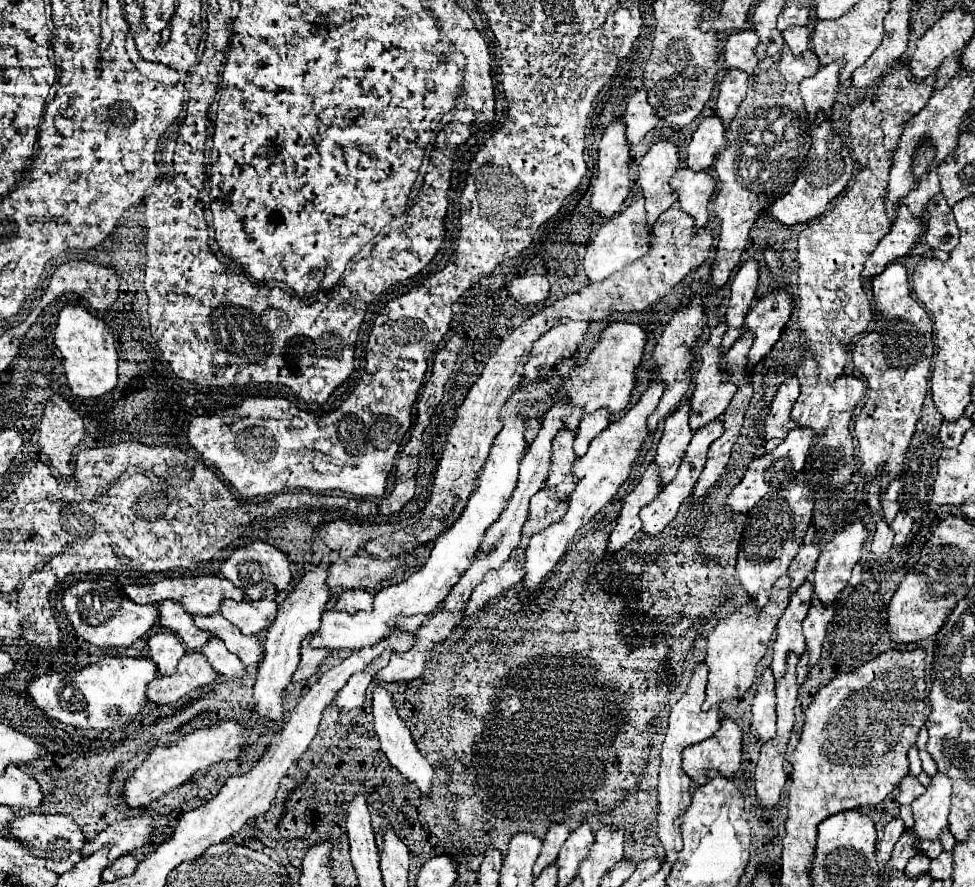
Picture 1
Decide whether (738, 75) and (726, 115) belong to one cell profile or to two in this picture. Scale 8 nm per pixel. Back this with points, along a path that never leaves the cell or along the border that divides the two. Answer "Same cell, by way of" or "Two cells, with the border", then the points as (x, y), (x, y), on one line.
Same cell, by way of (733, 87)

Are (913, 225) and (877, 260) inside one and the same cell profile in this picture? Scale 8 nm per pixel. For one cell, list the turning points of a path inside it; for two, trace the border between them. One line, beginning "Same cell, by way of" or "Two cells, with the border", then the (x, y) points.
Same cell, by way of (905, 245)

